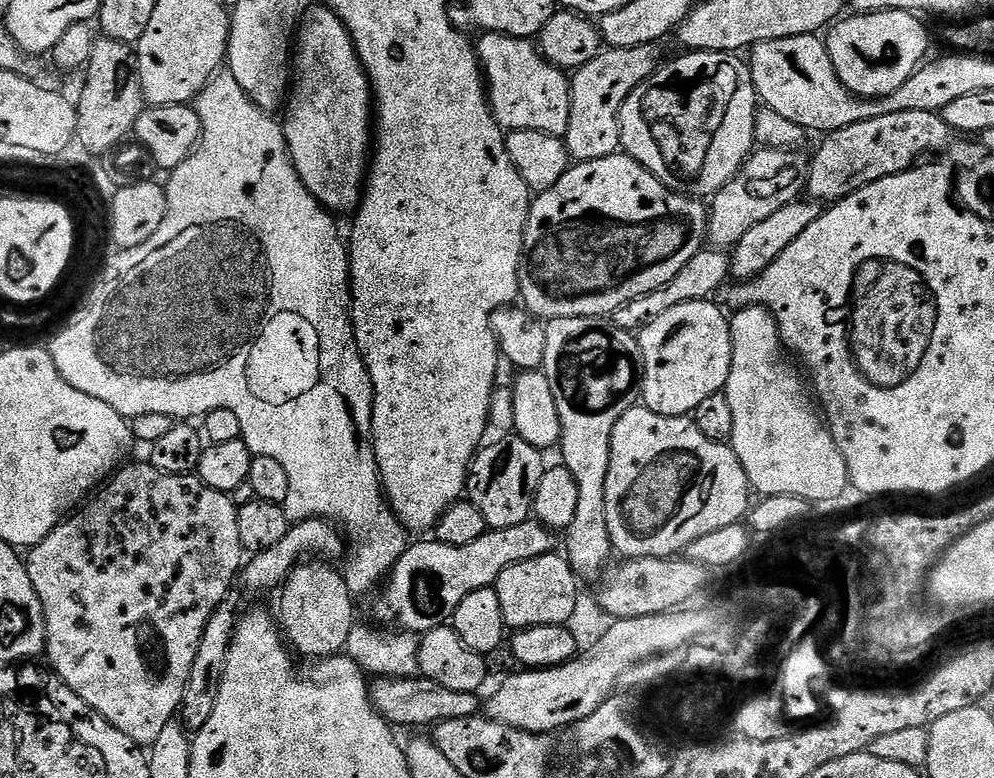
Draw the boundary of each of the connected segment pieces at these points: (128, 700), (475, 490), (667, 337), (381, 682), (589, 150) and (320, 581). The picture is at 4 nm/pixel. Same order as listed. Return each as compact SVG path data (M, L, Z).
M147 462L131 464L121 467L103 485L102 491L95 499L85 503L75 514L69 515L41 544L31 549L27 553L26 563L30 582L34 582L34 590L42 602L44 646L46 657L48 656L49 662L52 663L49 664L51 671L55 672L66 686L70 686L70 690L74 690L78 698L82 698L97 714L106 718L106 722L122 730L126 738L133 740L137 746L151 746L154 738L162 734L166 722L173 720L179 713L180 705L184 703L186 686L194 670L194 658L198 654L202 634L216 609L227 601L224 599L227 598L232 583L235 580L237 583L246 563L246 553L238 538L238 504L237 501L232 501L235 499L229 493L206 486L195 474L171 476L154 470Z
M500 438L496 441L497 444L489 443L476 453L466 489L470 502L482 510L482 518L486 518L492 530L518 526L532 516L532 499L546 471L546 463L540 457L543 456L541 449L519 438Z
M707 299L682 302L682 306L670 306L666 314L658 314L654 322L640 329L638 343L642 365L642 404L651 412L663 416L686 416L695 413L705 398L710 398L710 394L723 392L724 387L728 385L732 361L732 339L728 330L730 320L719 303L712 303L716 302Z
M376 678L371 681L370 695L376 713L387 720L389 725L401 724L404 728L416 728L419 724L435 726L451 720L461 720L477 715L482 708L481 697L474 692L455 692L435 684L433 680L409 678L407 680L390 680Z
M652 46L608 48L586 62L586 66L575 69L570 80L570 122L562 137L573 161L583 162L617 155L620 148L620 107L628 95L656 71L656 50Z
M328 562L301 563L292 569L279 593L278 627L287 647L297 657L309 656L312 662L343 653L354 627L353 594L346 586L343 575L337 569L335 572L332 567Z

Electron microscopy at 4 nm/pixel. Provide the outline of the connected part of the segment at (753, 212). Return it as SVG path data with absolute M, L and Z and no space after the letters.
M760 148L753 151L736 171L736 177L726 182L726 186L722 186L722 190L711 197L710 207L707 209L706 240L713 249L735 248L742 234L750 230L750 226L758 226L758 222L763 222L765 218L770 218L770 214L782 210L782 206L801 199L806 188L806 168L803 163L800 165L796 155L795 151L779 148Z

